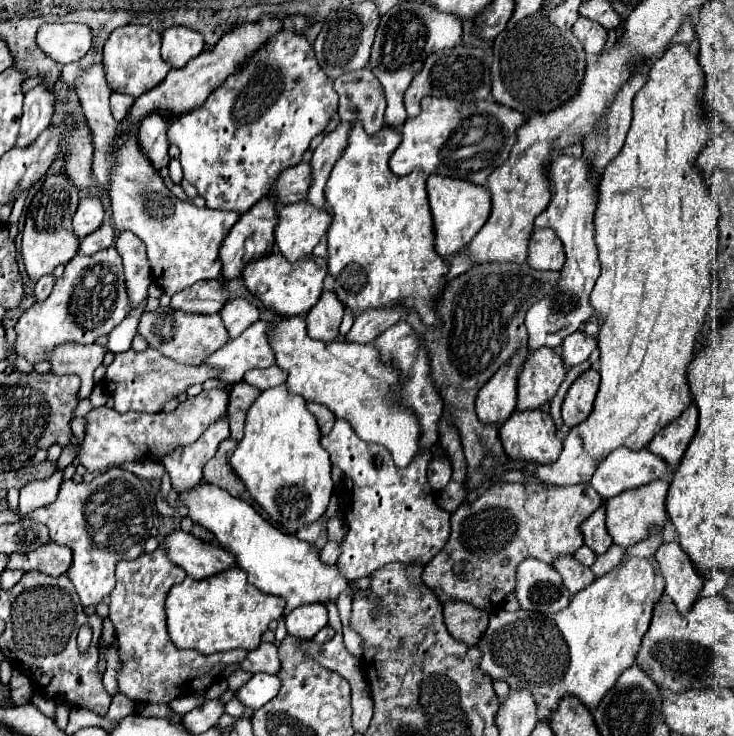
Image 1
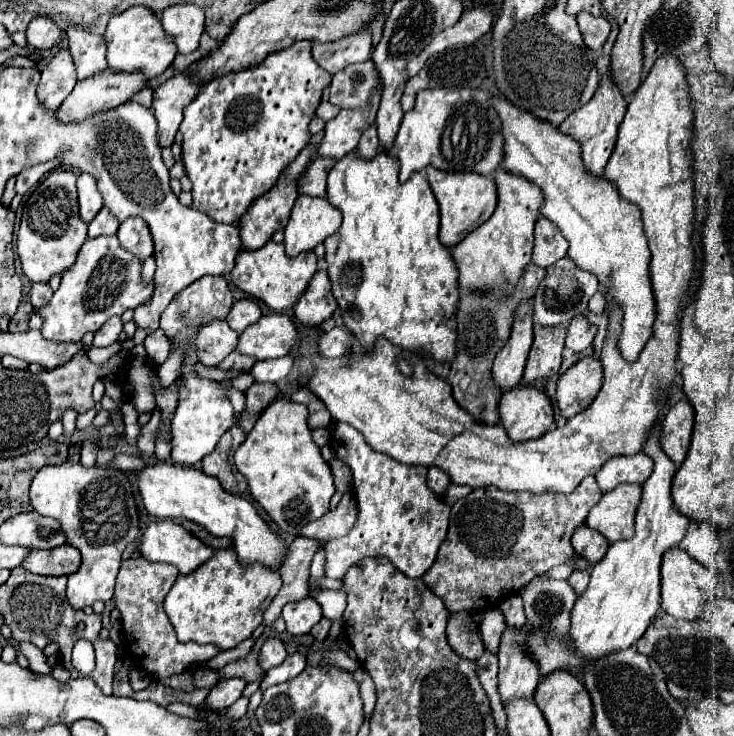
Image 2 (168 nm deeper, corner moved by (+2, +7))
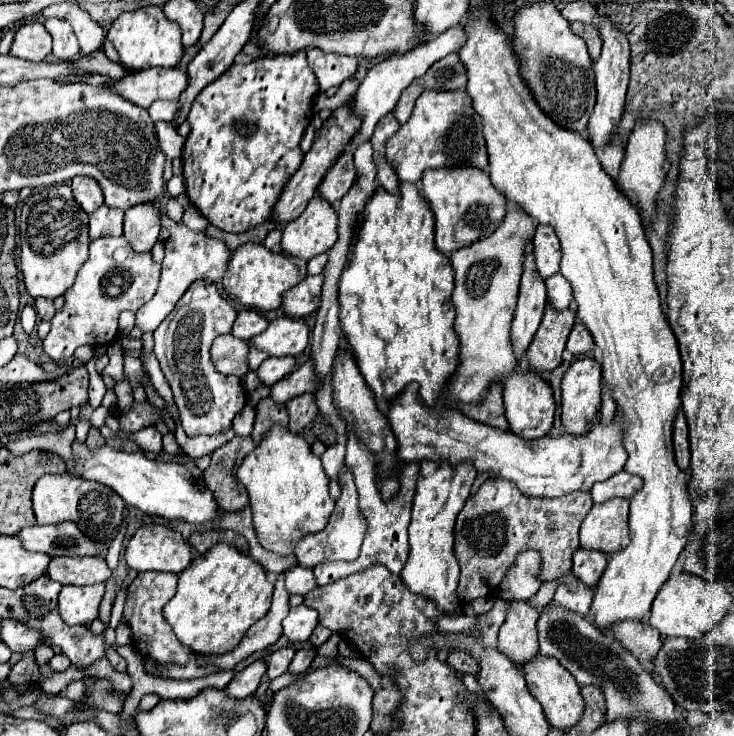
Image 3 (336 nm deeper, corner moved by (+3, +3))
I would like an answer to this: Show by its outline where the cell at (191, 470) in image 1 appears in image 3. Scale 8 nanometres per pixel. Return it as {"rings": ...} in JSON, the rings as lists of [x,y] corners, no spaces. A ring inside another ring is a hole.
{"rings":[[[197,280],[179,300],[173,312],[153,332],[155,356],[173,390],[175,404],[185,434],[189,438],[199,434],[223,434],[231,428],[235,414],[245,406],[247,394],[237,376],[219,374],[209,358],[209,348],[215,336],[229,334],[237,310],[219,294],[217,286],[207,280]]]}

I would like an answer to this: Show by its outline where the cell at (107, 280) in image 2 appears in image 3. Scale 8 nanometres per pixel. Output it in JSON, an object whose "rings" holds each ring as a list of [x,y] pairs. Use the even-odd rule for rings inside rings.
{"rings":[[[97,238],[89,244],[89,260],[81,266],[75,284],[63,294],[63,308],[51,318],[51,332],[43,340],[45,354],[59,362],[73,356],[77,346],[105,346],[117,336],[117,320],[123,310],[137,312],[149,302],[159,284],[161,266],[151,260],[149,252],[133,252],[127,240]]]}

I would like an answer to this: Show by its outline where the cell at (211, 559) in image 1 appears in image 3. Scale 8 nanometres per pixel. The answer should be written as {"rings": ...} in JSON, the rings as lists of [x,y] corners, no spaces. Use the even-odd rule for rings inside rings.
{"rings":[[[145,524],[129,540],[129,544],[125,548],[125,560],[127,560],[127,566],[137,572],[157,570],[157,572],[181,574],[183,570],[187,570],[193,564],[193,550],[191,550],[191,544],[177,530],[173,530],[165,524]]]}

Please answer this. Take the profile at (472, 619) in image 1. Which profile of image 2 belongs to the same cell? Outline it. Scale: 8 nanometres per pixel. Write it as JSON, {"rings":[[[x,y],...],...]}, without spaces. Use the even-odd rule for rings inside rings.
{"rings":[[[456,612],[450,616],[448,620],[448,628],[446,628],[446,636],[448,636],[448,644],[450,648],[454,648],[454,652],[458,652],[462,658],[468,660],[478,660],[482,656],[484,650],[484,642],[480,632],[476,630],[464,630],[464,620],[468,620],[468,612]]]}

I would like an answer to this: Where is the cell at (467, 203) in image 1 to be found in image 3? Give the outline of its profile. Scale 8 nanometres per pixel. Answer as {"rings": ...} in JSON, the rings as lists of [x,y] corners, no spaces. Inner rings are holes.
{"rings":[[[443,168],[423,172],[421,194],[435,214],[435,246],[443,254],[469,246],[489,236],[505,216],[505,196],[491,184],[489,174],[479,168]]]}

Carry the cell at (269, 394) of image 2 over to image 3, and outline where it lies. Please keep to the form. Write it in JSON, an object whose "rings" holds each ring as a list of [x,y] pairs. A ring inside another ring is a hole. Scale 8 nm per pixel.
{"rings":[[[271,396],[263,398],[259,404],[257,404],[257,416],[255,416],[255,424],[253,424],[253,432],[251,432],[251,438],[255,444],[259,444],[259,440],[263,438],[263,434],[269,430],[269,426],[273,422],[281,422],[283,426],[287,426],[287,420],[289,420],[289,414],[287,414],[287,408],[285,404],[277,404]]]}

